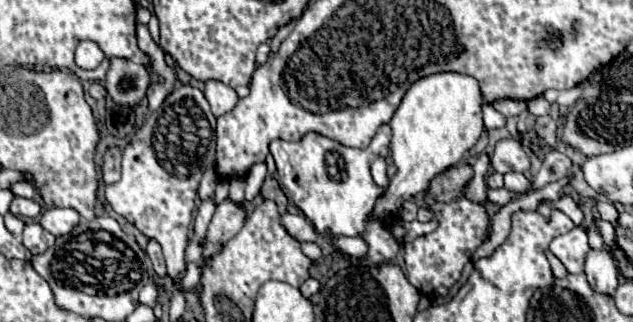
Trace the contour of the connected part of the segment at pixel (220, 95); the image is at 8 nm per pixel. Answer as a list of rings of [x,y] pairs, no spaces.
[[[207,81],[203,93],[205,93],[205,99],[209,101],[215,117],[221,117],[221,115],[229,113],[239,101],[235,89],[231,89],[229,85],[225,85],[221,81]]]

